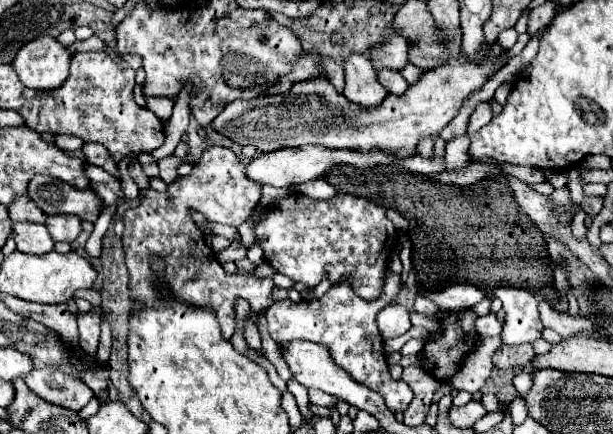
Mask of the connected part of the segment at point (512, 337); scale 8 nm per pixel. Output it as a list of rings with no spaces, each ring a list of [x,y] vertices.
[[[498,285],[492,289],[492,295],[504,303],[506,324],[500,333],[504,345],[534,343],[541,338],[544,326],[540,320],[538,302],[528,289]]]

